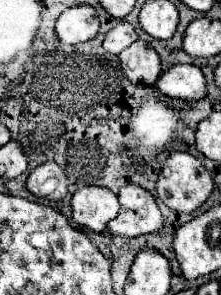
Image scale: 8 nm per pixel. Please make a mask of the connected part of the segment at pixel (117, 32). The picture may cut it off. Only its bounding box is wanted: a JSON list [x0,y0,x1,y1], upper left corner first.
[104,22,138,54]

